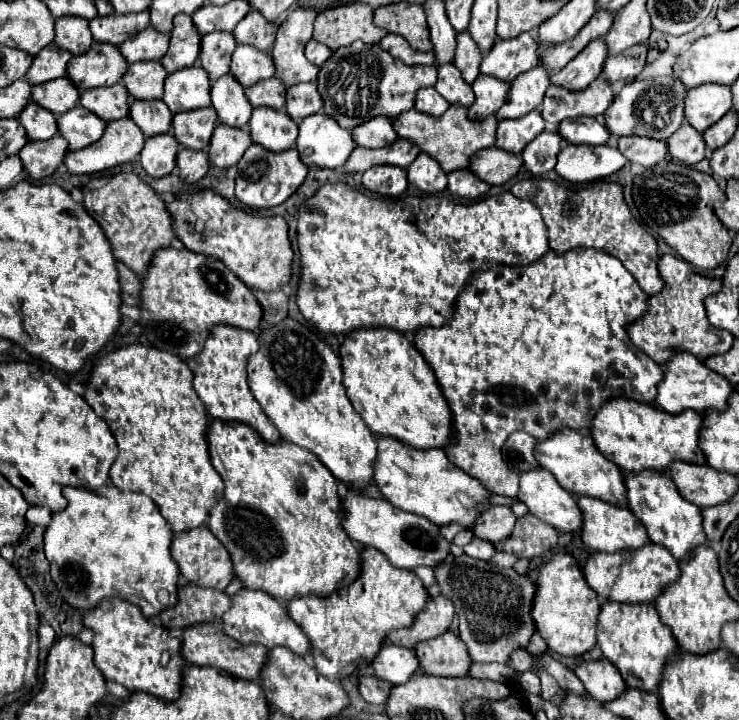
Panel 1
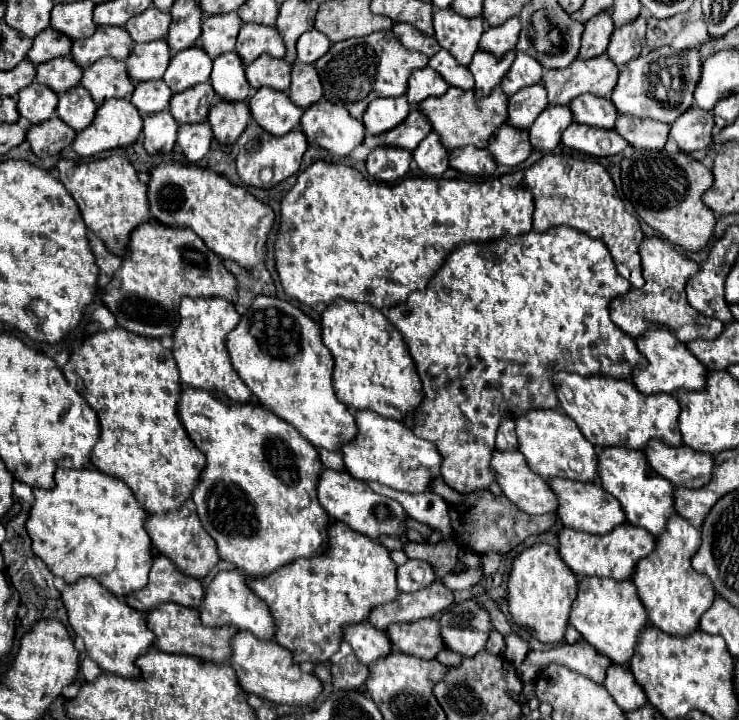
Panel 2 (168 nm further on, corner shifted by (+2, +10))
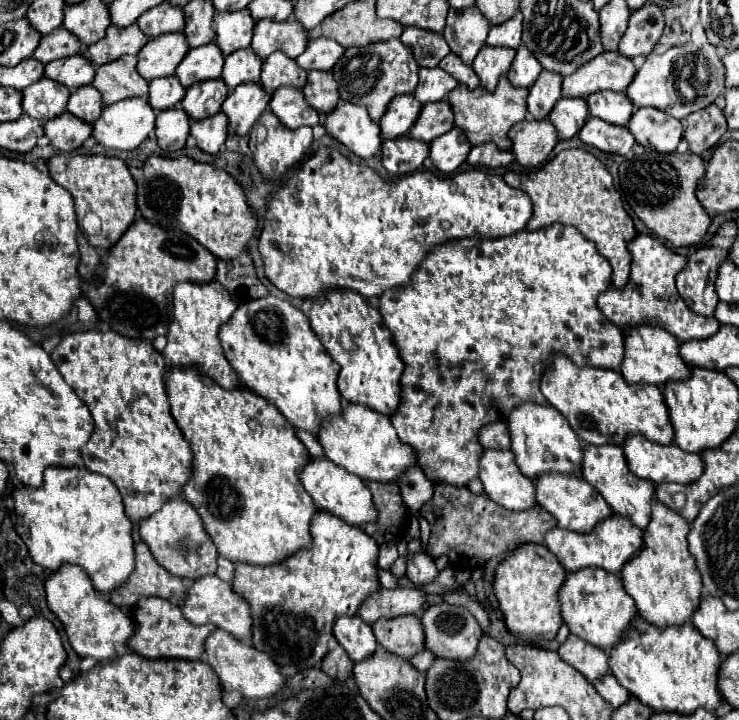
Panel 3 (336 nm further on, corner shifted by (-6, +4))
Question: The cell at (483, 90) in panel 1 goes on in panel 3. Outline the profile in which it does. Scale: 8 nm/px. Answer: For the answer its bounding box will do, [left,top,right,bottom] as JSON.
[473,45,515,91]

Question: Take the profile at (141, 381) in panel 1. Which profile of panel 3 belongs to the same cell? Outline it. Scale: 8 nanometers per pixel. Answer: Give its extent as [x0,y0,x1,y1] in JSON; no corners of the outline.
[51,331,193,517]

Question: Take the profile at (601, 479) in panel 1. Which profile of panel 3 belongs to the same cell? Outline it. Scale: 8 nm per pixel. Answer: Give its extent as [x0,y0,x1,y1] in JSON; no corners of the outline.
[505,403,579,479]

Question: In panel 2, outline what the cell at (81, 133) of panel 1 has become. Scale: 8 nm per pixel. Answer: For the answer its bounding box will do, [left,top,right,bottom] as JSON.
[57,85,97,133]

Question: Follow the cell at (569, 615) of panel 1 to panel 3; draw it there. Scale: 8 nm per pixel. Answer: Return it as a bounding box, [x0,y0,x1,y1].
[493,543,565,639]

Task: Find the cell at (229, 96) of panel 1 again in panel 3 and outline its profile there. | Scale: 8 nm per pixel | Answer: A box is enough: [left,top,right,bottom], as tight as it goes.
[221,47,263,89]

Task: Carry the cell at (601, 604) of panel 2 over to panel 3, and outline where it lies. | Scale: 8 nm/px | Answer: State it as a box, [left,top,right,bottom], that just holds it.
[557,567,637,651]

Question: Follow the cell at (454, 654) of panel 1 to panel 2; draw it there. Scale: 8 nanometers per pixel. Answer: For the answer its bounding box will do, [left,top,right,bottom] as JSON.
[389,619,445,659]

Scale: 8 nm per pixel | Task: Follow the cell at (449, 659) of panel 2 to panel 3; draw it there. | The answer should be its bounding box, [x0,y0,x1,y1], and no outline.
[409,649,435,673]

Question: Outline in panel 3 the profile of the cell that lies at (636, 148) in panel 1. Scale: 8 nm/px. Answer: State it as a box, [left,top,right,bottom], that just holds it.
[627,107,683,153]

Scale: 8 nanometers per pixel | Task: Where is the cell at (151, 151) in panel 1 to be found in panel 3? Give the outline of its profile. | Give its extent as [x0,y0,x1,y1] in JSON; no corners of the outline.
[155,107,189,151]

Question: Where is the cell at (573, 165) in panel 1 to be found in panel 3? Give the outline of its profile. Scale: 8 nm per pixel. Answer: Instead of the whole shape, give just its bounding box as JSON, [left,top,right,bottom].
[579,117,635,155]

